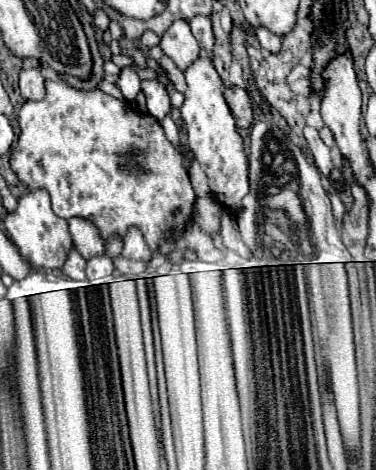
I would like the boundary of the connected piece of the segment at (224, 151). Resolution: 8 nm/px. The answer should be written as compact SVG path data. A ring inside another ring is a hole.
M200 56L184 74L188 90L184 92L184 104L180 110L188 130L188 146L208 176L212 198L232 210L232 214L238 214L242 210L242 198L250 192L248 156L244 154L244 140L236 128L236 120L224 100L224 84L212 58Z

